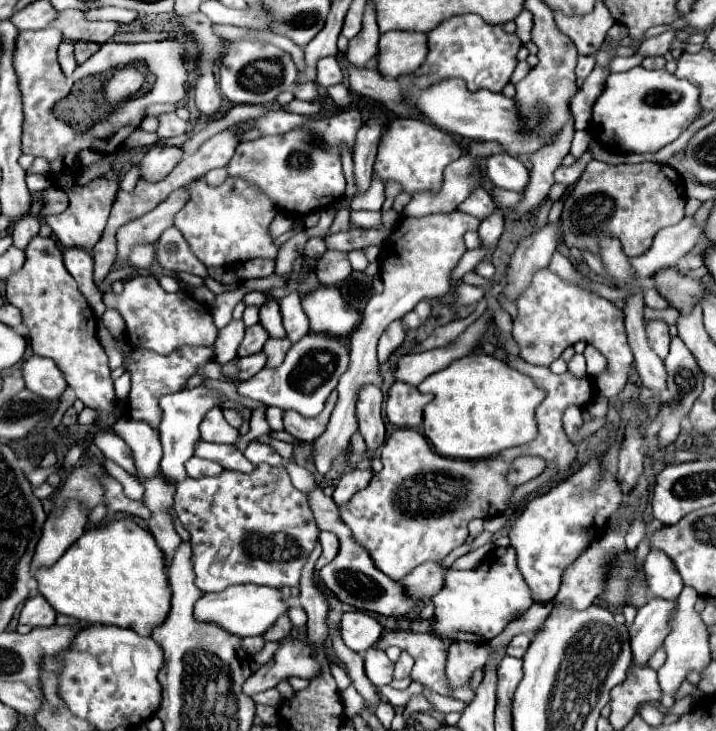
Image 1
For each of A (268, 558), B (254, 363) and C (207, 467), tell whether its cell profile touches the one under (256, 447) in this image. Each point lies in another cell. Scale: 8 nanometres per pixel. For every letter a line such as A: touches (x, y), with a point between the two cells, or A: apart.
A: touches (268, 464)
B: apart
C: apart

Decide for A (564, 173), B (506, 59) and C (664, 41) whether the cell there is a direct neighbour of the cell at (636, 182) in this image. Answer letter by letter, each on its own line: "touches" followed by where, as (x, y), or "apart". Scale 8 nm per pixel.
A: touches (581, 173)
B: apart
C: apart

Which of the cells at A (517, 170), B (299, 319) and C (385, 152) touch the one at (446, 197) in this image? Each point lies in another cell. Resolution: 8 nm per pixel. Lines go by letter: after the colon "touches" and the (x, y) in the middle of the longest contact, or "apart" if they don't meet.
A: touches (494, 154)
B: apart
C: touches (442, 178)

